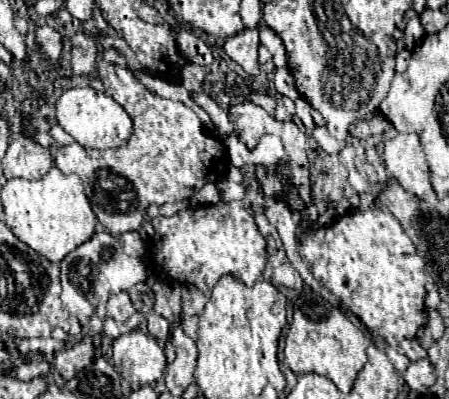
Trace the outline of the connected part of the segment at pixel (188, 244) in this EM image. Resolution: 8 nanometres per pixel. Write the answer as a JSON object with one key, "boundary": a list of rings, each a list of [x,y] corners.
{"boundary":[[[241,201],[189,207],[173,217],[159,215],[151,219],[151,223],[155,227],[151,261],[161,267],[169,279],[195,285],[207,297],[223,275],[231,275],[247,287],[253,287],[253,283],[263,275],[267,245],[263,235],[257,231],[253,215]]]}

